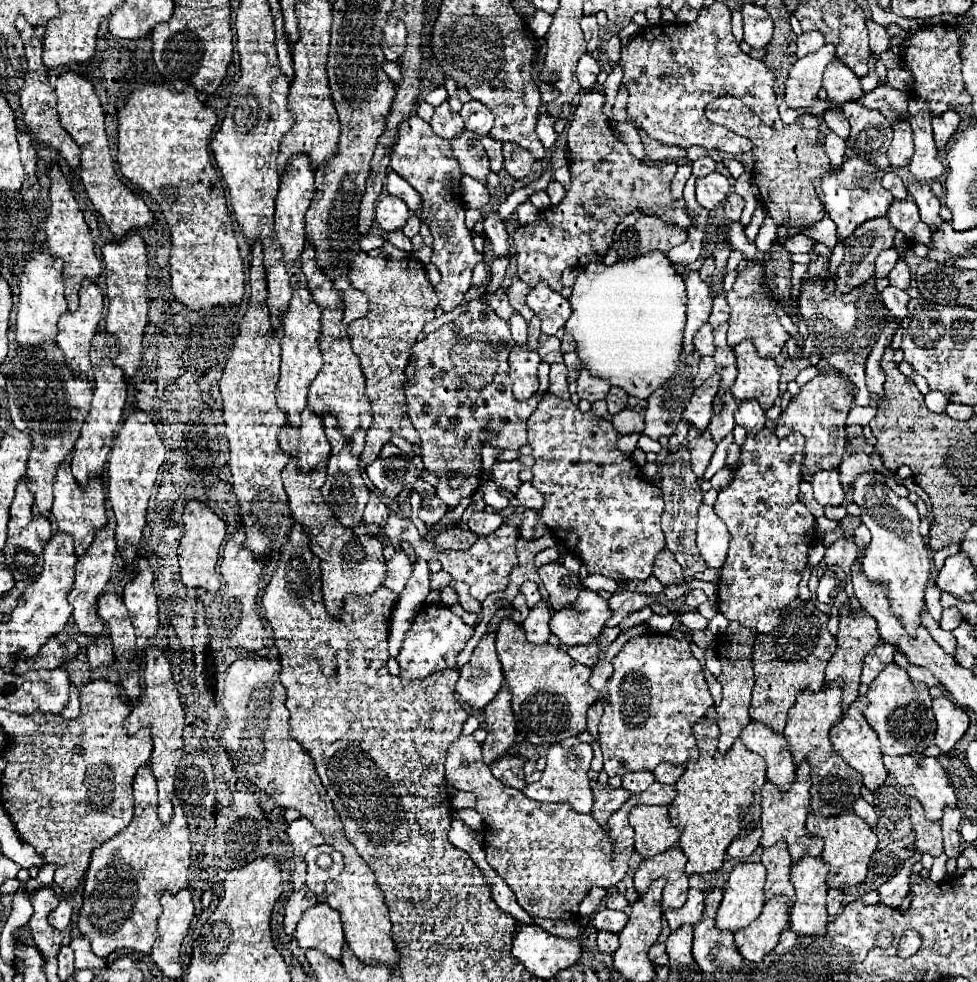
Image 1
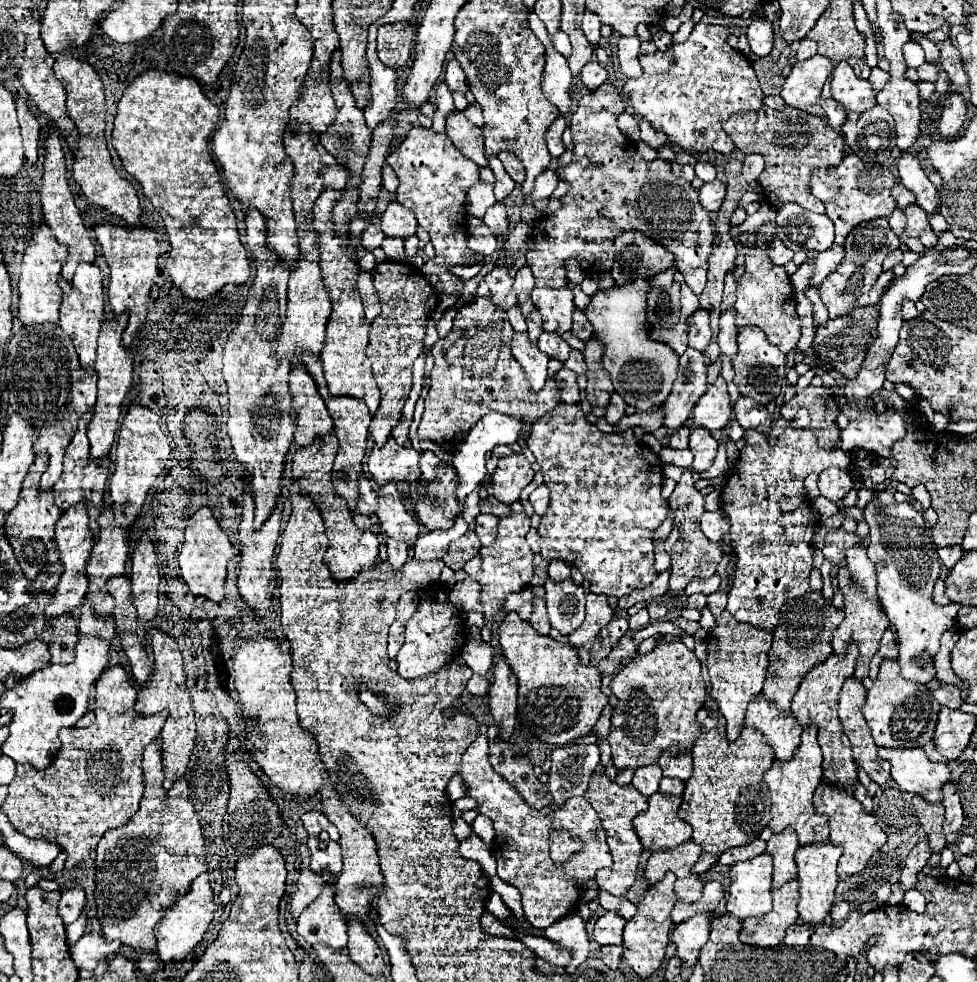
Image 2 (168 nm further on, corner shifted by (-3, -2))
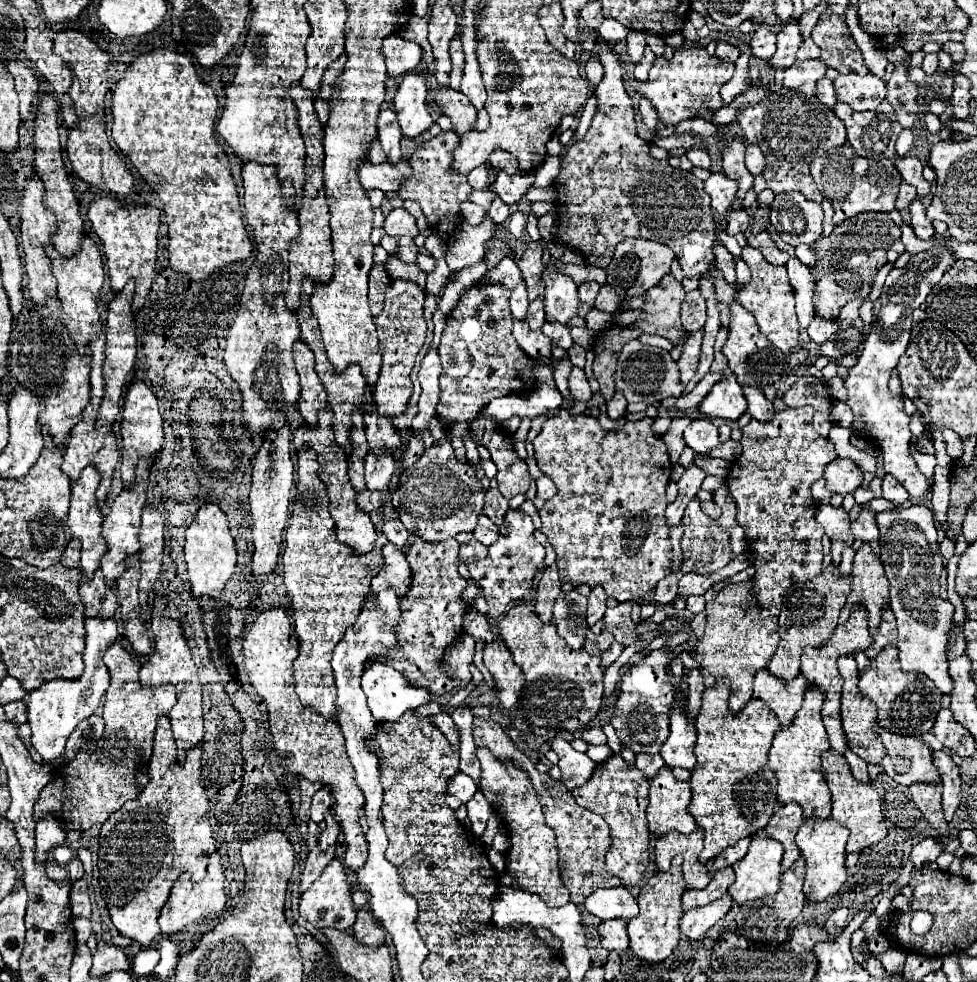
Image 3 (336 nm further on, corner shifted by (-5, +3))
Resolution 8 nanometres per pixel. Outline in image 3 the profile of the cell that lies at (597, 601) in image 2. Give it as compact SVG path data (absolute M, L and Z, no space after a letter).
M596 586L596 588L592 588L592 592L590 592L590 596L588 596L588 626L592 626L592 624L596 624L602 616L604 616L604 612L606 612L606 594L604 594L604 588L602 586Z

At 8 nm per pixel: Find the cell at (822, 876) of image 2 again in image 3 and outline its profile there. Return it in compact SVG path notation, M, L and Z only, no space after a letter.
M804 820L796 834L796 844L806 860L806 878L804 878L804 894L808 902L822 902L832 898L840 886L846 882L846 866L844 866L844 846L846 846L848 830L838 822L830 820Z

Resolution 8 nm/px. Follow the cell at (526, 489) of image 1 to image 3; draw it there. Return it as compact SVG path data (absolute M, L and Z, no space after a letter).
M548 476L538 478L536 486L538 486L538 498L542 498L542 500L548 500L548 498L552 498L556 494L556 486Z

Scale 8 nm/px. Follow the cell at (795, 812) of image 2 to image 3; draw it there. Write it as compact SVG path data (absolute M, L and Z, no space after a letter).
M808 688L804 694L804 704L798 710L794 722L788 728L780 728L768 752L768 766L774 770L778 780L778 802L796 802L804 810L806 820L828 820L830 818L830 790L820 774L820 754L830 748L828 736L822 724L820 706L824 702L824 692L820 688Z

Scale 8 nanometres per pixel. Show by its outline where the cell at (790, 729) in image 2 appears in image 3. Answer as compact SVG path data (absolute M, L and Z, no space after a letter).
M760 670L754 678L754 694L752 698L762 700L770 706L770 710L778 716L780 726L790 726L792 718L802 706L804 700L806 682L802 676L798 676L794 682L780 682L778 678L772 678L768 670Z

